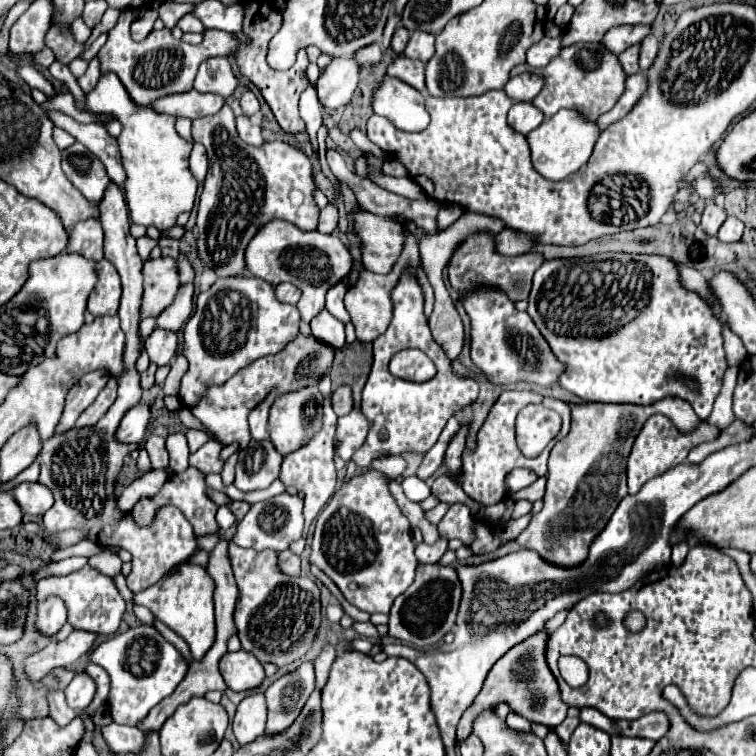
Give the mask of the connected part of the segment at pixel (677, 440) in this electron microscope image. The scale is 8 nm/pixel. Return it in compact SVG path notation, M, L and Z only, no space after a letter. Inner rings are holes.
M653 414L653 416L649 416L647 422L643 424L641 432L637 434L637 440L633 442L633 448L631 448L631 454L629 454L627 460L626 474L628 494L637 494L639 488L641 488L647 480L663 474L665 470L669 470L669 468L675 466L675 464L685 462L685 458L687 458L687 454L689 454L689 450L691 450L693 446L697 446L697 444L701 444L701 442L711 442L711 440L715 440L717 436L719 436L717 427L705 422L699 423L696 429L691 430L691 432L681 432L675 424L671 424L671 420L669 420L667 416L663 416L663 414Z

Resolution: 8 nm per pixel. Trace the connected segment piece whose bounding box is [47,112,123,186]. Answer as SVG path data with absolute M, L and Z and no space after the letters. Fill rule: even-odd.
M47 112L51 122L63 130L67 130L77 142L85 144L105 166L109 178L123 186L123 166L119 160L119 144L117 138L107 132L101 124L79 124L71 116L65 116L61 112Z

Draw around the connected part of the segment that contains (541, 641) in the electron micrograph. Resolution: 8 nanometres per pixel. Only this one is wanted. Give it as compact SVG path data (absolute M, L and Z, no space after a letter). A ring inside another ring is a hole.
M539 630L537 634L525 638L521 644L515 644L507 654L503 654L503 660L499 660L491 668L483 690L475 698L475 704L463 714L463 720L457 728L457 740L463 742L473 732L473 722L483 710L495 710L501 702L509 704L511 712L527 718L531 724L543 724L547 728L557 728L567 718L569 706L561 700L559 684L545 658L547 640L549 634L545 630Z

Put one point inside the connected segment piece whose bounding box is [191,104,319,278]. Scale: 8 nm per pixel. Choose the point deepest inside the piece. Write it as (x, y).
(247, 186)

